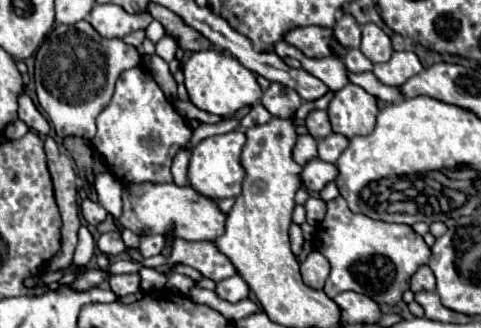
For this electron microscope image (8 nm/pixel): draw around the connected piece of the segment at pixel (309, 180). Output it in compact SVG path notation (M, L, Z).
M311 159L303 171L301 171L301 181L311 193L319 193L327 183L335 181L339 175L337 167L333 163L325 163L321 159Z

